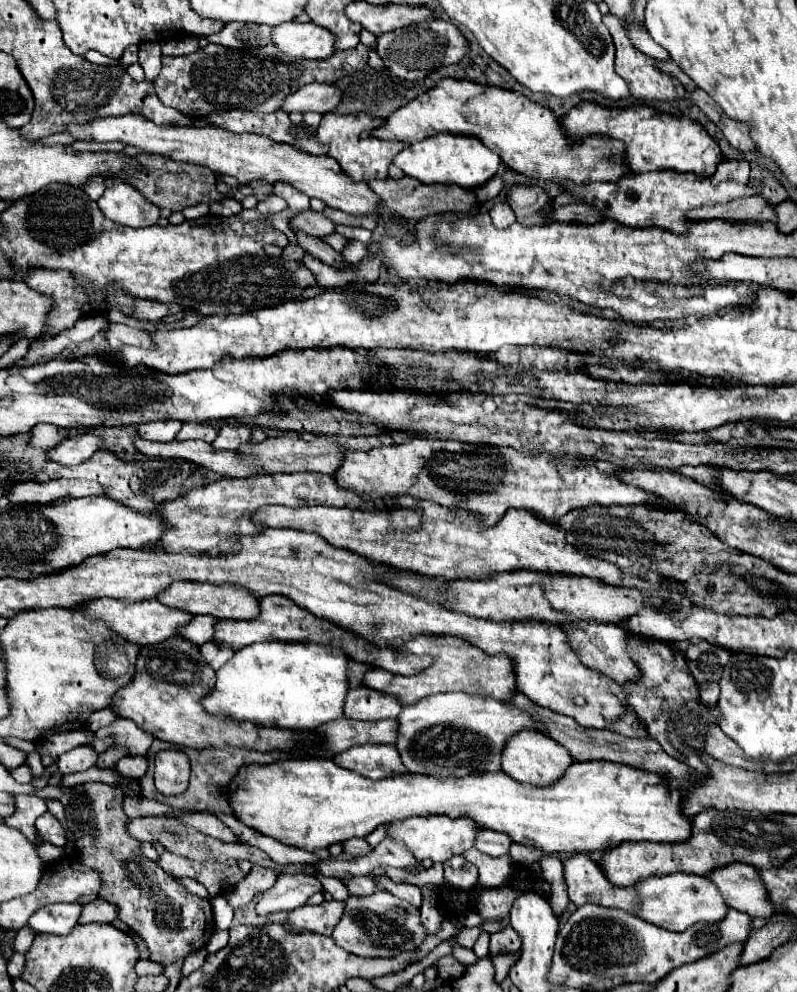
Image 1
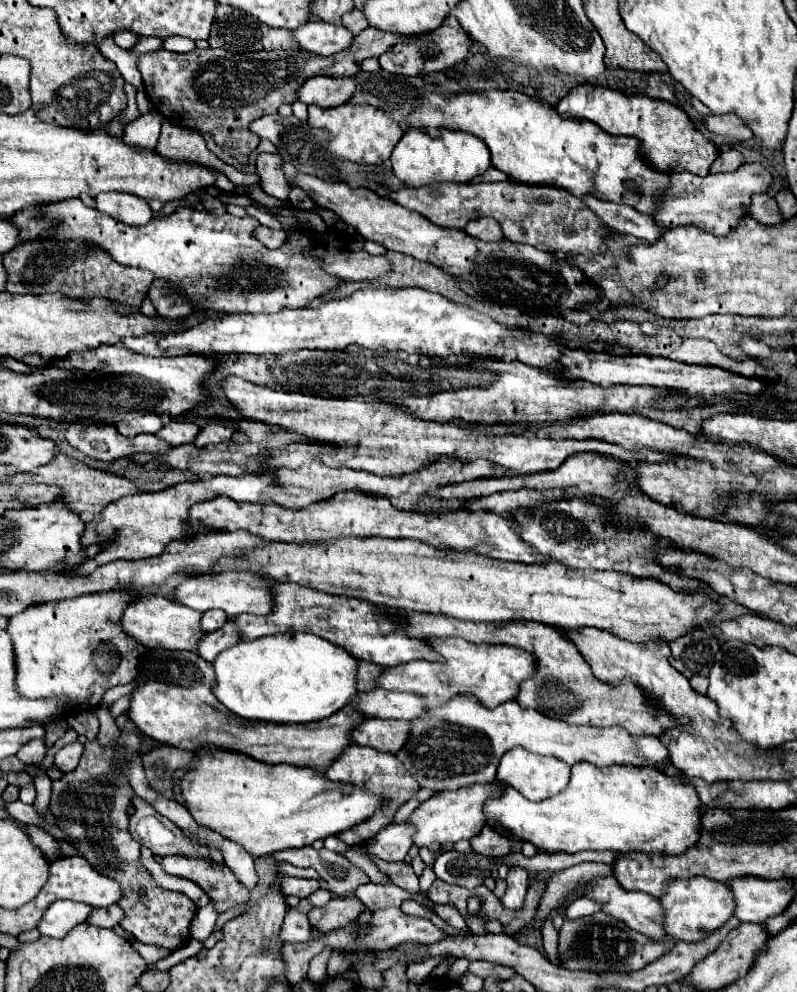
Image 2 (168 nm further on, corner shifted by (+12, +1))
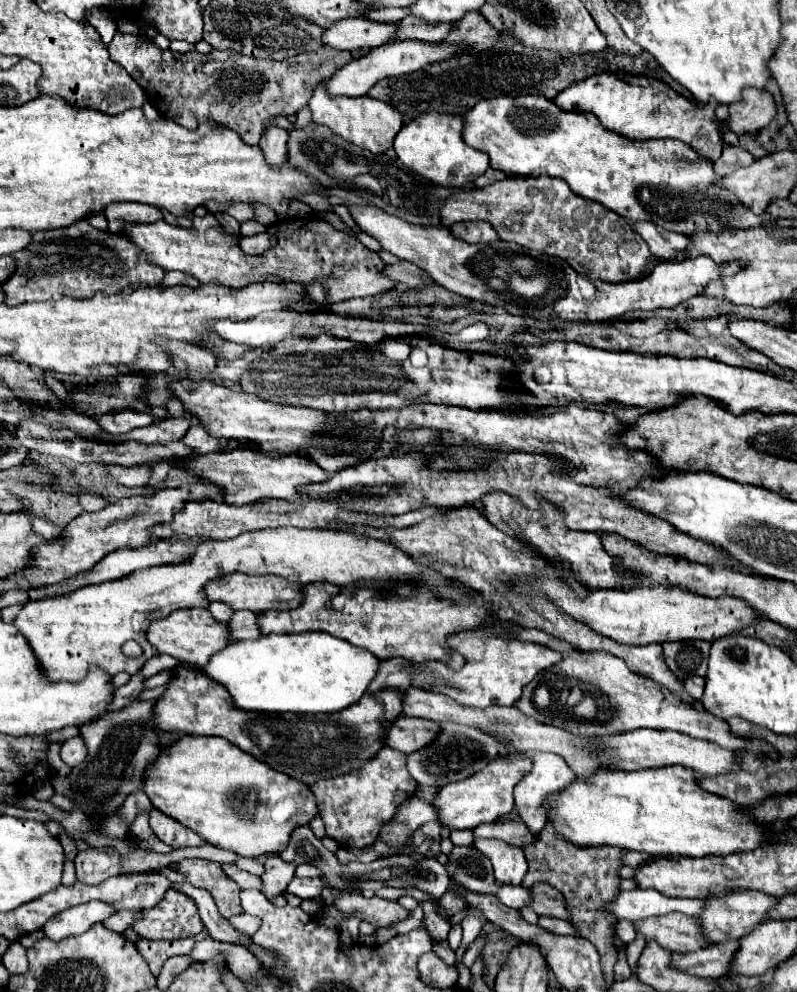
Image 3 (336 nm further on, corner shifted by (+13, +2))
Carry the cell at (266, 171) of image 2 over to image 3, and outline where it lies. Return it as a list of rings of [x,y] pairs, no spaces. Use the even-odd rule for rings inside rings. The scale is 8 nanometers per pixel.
[[[268,126],[258,146],[264,150],[268,164],[282,164],[288,156],[286,144],[288,144],[288,132],[280,126]]]

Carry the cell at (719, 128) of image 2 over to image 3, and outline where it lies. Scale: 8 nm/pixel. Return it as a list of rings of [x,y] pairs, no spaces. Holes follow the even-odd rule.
[[[746,88],[742,92],[740,102],[730,104],[728,108],[730,108],[728,128],[732,128],[738,134],[744,132],[754,134],[766,128],[776,116],[776,102],[772,94],[758,88]]]

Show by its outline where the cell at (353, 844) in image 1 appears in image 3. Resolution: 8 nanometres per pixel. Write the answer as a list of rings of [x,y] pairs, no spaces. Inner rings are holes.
[[[422,902],[424,908],[424,920],[426,920],[426,932],[430,934],[432,942],[446,942],[450,932],[450,922],[434,912],[432,902]]]

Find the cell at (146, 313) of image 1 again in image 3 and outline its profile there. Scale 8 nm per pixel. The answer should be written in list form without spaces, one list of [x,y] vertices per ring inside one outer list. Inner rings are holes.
[[[166,272],[164,280],[162,280],[164,288],[172,288],[172,286],[190,286],[190,288],[198,288],[200,282],[196,282],[190,274],[180,274],[180,272]]]

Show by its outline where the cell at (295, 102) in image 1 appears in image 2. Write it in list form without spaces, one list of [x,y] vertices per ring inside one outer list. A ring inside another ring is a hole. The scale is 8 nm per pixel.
[[[311,77],[297,89],[297,99],[305,105],[337,107],[343,105],[355,91],[351,77]]]

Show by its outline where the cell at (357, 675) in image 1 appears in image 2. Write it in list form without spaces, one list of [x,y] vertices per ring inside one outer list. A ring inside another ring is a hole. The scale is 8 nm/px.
[[[359,663],[357,667],[357,689],[359,691],[371,691],[375,687],[375,679],[383,669],[375,663]]]

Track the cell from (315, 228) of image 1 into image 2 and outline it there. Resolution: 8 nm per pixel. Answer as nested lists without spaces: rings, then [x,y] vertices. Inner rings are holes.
[[[259,225],[253,235],[255,235],[265,247],[269,247],[269,249],[281,247],[281,245],[285,243],[285,239],[287,239],[285,229],[269,229],[269,227],[265,227],[265,225]]]

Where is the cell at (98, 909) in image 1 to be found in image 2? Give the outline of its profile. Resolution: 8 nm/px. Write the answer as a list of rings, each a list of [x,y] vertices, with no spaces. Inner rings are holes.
[[[109,905],[109,907],[93,907],[93,911],[87,917],[87,923],[97,925],[97,927],[115,927],[123,917],[123,911],[119,905]]]

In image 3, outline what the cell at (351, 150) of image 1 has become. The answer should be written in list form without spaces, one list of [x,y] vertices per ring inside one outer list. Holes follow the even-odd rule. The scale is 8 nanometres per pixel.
[[[318,84],[314,88],[314,96],[308,102],[314,122],[316,124],[324,124],[328,126],[334,134],[342,136],[344,140],[356,144],[356,146],[364,146],[368,150],[372,150],[374,154],[382,154],[388,148],[392,148],[394,136],[400,132],[402,128],[402,118],[398,114],[396,108],[392,108],[390,104],[370,98],[370,96],[358,96],[358,98],[348,98],[348,96],[330,96],[326,92],[324,84]]]

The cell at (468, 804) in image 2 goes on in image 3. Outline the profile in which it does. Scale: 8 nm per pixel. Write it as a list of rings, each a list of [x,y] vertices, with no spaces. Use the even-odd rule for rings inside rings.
[[[500,756],[488,762],[488,766],[480,772],[476,772],[472,778],[466,778],[464,782],[454,782],[444,788],[440,788],[434,806],[438,808],[440,822],[448,826],[450,830],[474,830],[482,822],[494,822],[500,816],[508,814],[514,808],[514,786],[530,772],[532,760],[528,756]]]

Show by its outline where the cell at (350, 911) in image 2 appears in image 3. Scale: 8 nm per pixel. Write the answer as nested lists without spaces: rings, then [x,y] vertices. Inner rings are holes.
[[[346,894],[340,900],[336,900],[334,904],[346,914],[346,918],[350,914],[356,914],[356,916],[360,916],[360,920],[370,922],[374,928],[384,928],[384,926],[402,922],[410,914],[410,910],[402,908],[398,902],[382,900],[378,896],[364,898],[362,894]]]

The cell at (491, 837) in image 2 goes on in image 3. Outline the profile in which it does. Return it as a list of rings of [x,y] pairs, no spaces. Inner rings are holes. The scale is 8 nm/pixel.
[[[508,820],[508,822],[490,822],[490,824],[480,824],[473,830],[473,835],[476,838],[498,838],[498,840],[504,840],[512,846],[528,846],[530,842],[536,840],[536,836],[528,830],[528,826],[524,822],[514,822],[514,820]]]

